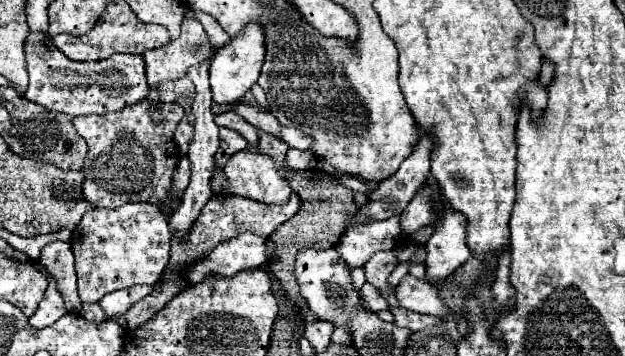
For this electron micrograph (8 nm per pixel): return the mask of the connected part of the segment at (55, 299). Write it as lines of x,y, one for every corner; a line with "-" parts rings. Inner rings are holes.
35,262
35,268
41,270
41,274
45,274
45,278
49,280
49,286
47,286
47,290
45,290
45,296
43,296
37,312
31,316
31,326
35,326
35,328
45,328
45,326
57,322
57,320
67,312
67,308
65,308
65,304
63,304
63,296
61,296
59,288
57,288
57,282
55,282
55,278
49,274
49,270
45,270
45,266
43,266
41,262

